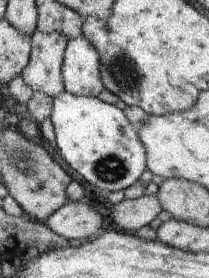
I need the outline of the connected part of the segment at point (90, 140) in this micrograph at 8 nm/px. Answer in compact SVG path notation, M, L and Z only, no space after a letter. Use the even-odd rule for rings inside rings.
M64 91L53 99L49 117L62 159L86 183L104 192L116 192L134 185L147 169L145 148L122 109L96 96L76 96Z

